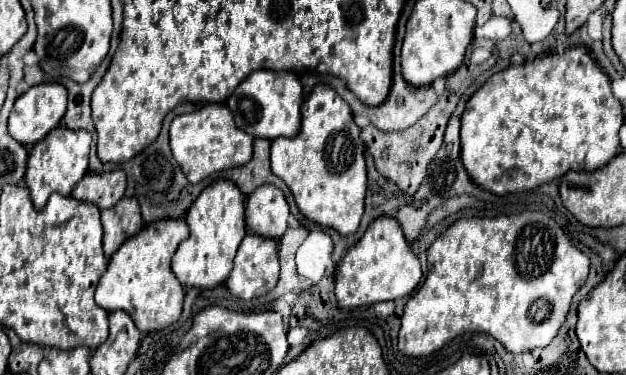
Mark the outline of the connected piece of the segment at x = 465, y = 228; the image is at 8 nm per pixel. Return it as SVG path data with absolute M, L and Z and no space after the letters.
M542 212L458 220L428 248L428 276L404 306L398 350L414 358L428 356L464 332L486 332L512 354L544 348L564 324L572 296L588 278L588 268L588 256L574 248L562 228Z

